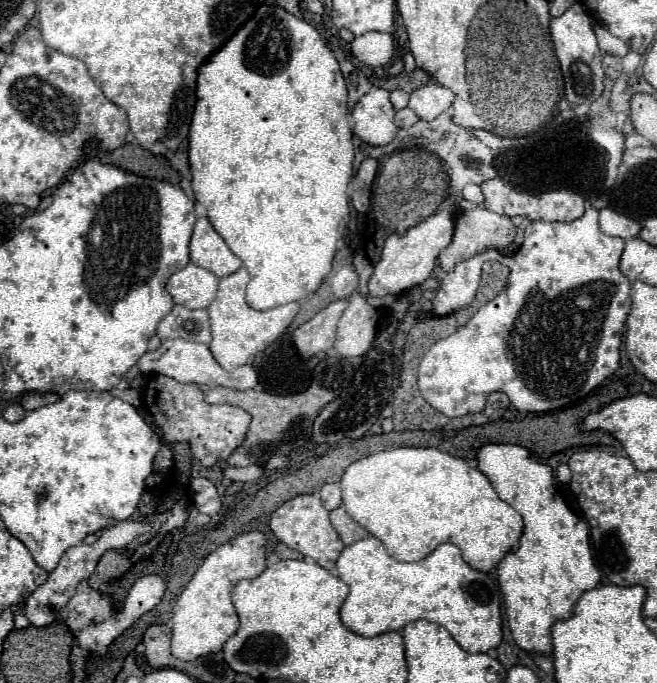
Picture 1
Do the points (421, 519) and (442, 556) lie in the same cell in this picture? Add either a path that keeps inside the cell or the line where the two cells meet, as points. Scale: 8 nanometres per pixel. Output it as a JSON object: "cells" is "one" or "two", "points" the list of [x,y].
{"cells":"two","points":[[400,561],[417,562],[422,558],[426,558],[440,544],[449,542],[458,546],[461,550],[462,558],[474,570],[479,571]]}

